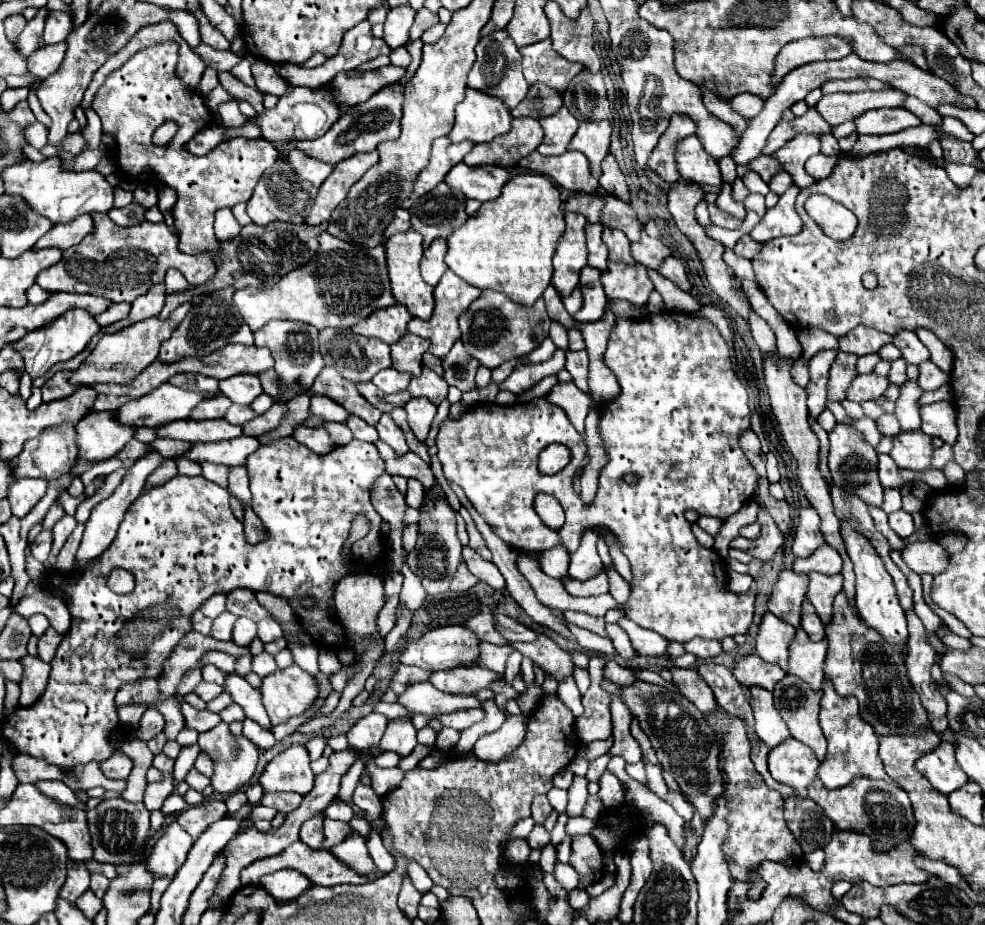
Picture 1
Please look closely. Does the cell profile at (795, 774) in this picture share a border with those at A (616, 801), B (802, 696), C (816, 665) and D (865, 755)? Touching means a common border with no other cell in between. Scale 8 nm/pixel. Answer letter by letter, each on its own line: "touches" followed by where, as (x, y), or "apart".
A: apart
B: touches (807, 747)
C: apart
D: touches (818, 769)

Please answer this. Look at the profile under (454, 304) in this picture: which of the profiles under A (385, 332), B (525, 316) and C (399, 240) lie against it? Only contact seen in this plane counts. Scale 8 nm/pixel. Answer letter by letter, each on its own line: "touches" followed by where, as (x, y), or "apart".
A: touches (407, 324)
B: touches (463, 312)
C: touches (433, 308)

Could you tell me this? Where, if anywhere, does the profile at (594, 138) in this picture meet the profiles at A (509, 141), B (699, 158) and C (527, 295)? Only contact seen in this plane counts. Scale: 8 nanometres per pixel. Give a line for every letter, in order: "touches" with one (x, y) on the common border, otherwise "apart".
A: apart
B: apart
C: apart

